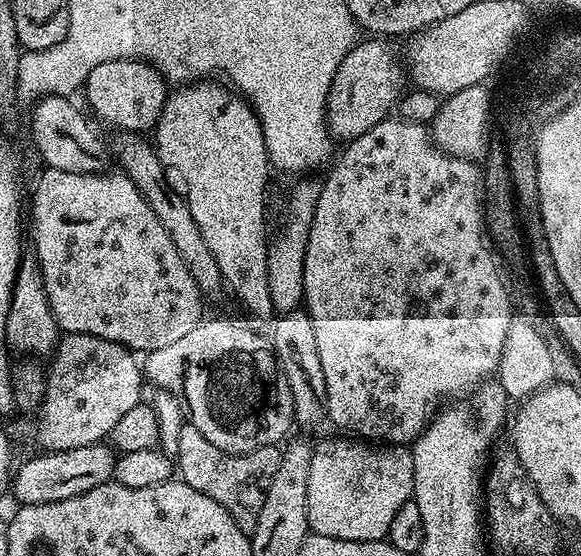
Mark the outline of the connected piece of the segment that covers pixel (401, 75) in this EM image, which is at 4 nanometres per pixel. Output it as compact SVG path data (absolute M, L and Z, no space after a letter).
M380 37L364 38L352 46L346 57L340 59L330 85L326 122L337 140L351 141L374 129L374 125L393 114L406 91L406 67L401 56L399 59L395 49L388 44L391 42Z

